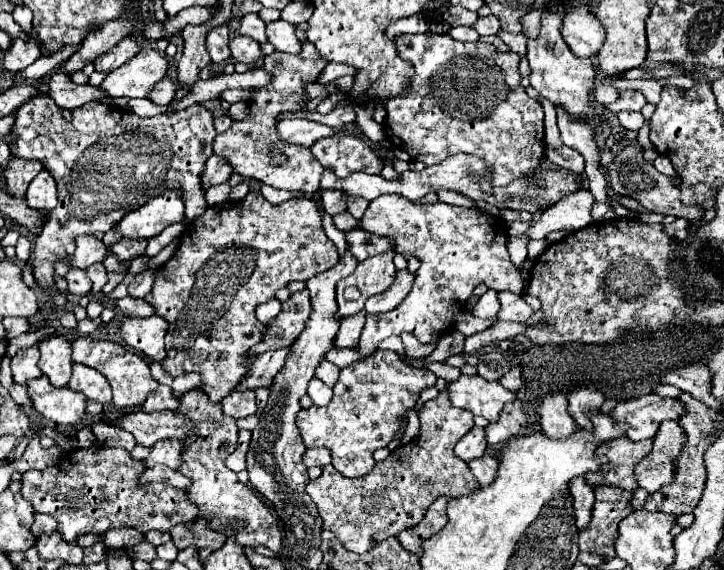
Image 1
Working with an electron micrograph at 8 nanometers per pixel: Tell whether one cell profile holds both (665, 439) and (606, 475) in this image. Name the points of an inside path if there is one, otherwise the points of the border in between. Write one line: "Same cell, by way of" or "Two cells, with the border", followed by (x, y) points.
Two cells, with the border (638, 488), (636, 479), (634, 478), (634, 468), (635, 465), (639, 463), (639, 461), (641, 461), (641, 459), (644, 459), (653, 450), (653, 438)

